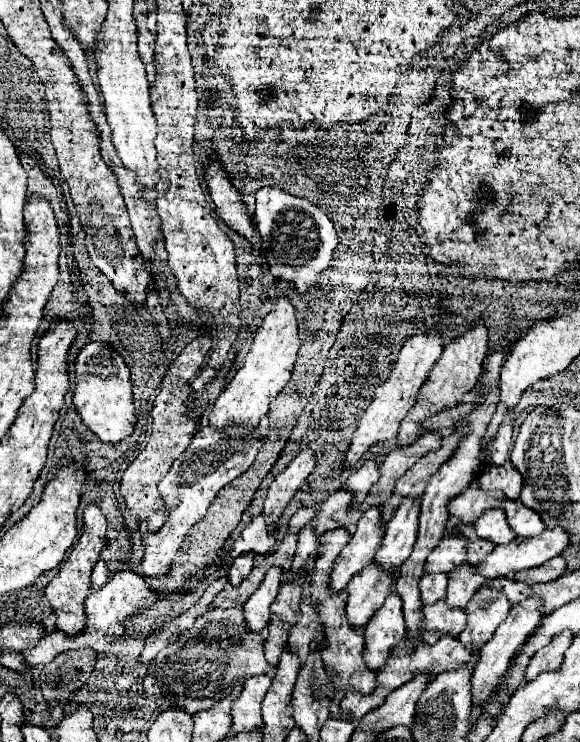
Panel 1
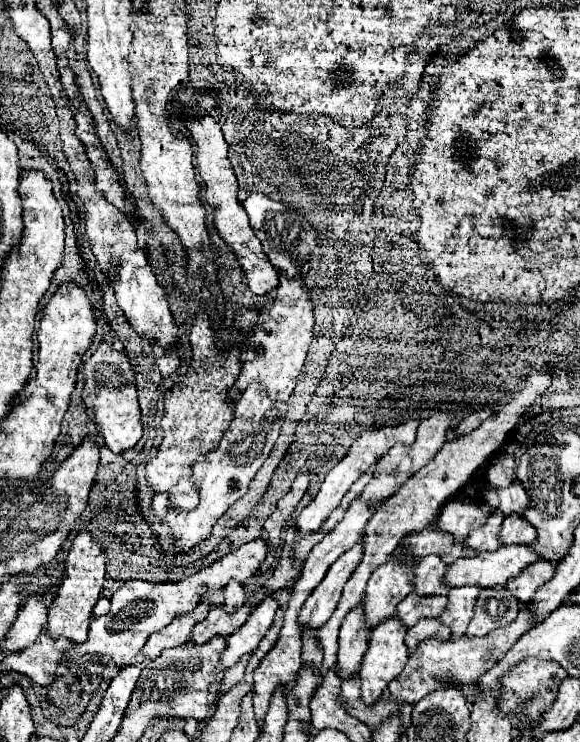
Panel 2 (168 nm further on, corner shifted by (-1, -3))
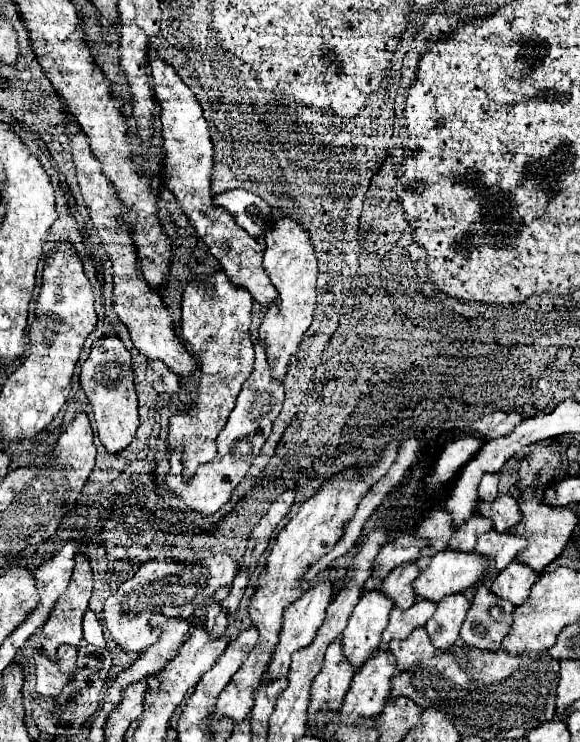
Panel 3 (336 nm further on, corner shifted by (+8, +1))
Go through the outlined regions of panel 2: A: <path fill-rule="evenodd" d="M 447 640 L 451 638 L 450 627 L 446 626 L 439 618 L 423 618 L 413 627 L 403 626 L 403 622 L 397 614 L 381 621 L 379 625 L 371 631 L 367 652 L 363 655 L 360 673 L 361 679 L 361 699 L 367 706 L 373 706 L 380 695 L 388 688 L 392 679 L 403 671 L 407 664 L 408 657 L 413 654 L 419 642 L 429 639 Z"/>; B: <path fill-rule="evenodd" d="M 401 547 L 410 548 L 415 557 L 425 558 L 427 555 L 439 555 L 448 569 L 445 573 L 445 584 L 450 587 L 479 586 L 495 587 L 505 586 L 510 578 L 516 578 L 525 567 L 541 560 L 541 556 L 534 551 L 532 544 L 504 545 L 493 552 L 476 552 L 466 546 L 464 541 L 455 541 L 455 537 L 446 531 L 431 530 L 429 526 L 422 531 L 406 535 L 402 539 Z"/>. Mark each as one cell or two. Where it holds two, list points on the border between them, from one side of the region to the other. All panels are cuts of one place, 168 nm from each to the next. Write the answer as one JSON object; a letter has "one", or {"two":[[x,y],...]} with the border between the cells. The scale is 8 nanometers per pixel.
{"A":{"two":[[408,628],[403,640],[409,656]]},"B":{"two":[[478,554],[470,557],[460,557],[448,564]]}}

